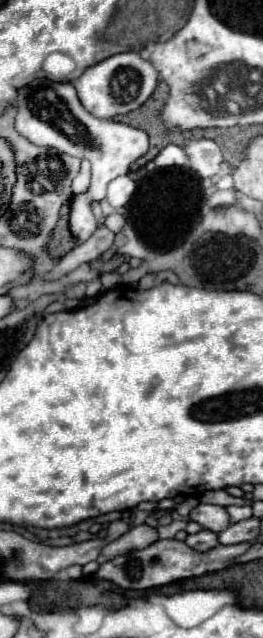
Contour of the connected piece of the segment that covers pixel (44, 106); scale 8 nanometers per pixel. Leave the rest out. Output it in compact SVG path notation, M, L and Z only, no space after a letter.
M36 79L18 91L16 109L18 133L26 135L34 145L54 147L66 155L88 159L92 163L90 187L84 193L74 195L70 201L70 231L78 243L84 243L98 227L92 215L92 203L104 199L108 183L118 175L128 175L130 165L148 153L148 135L130 125L90 115L78 101L72 83Z

